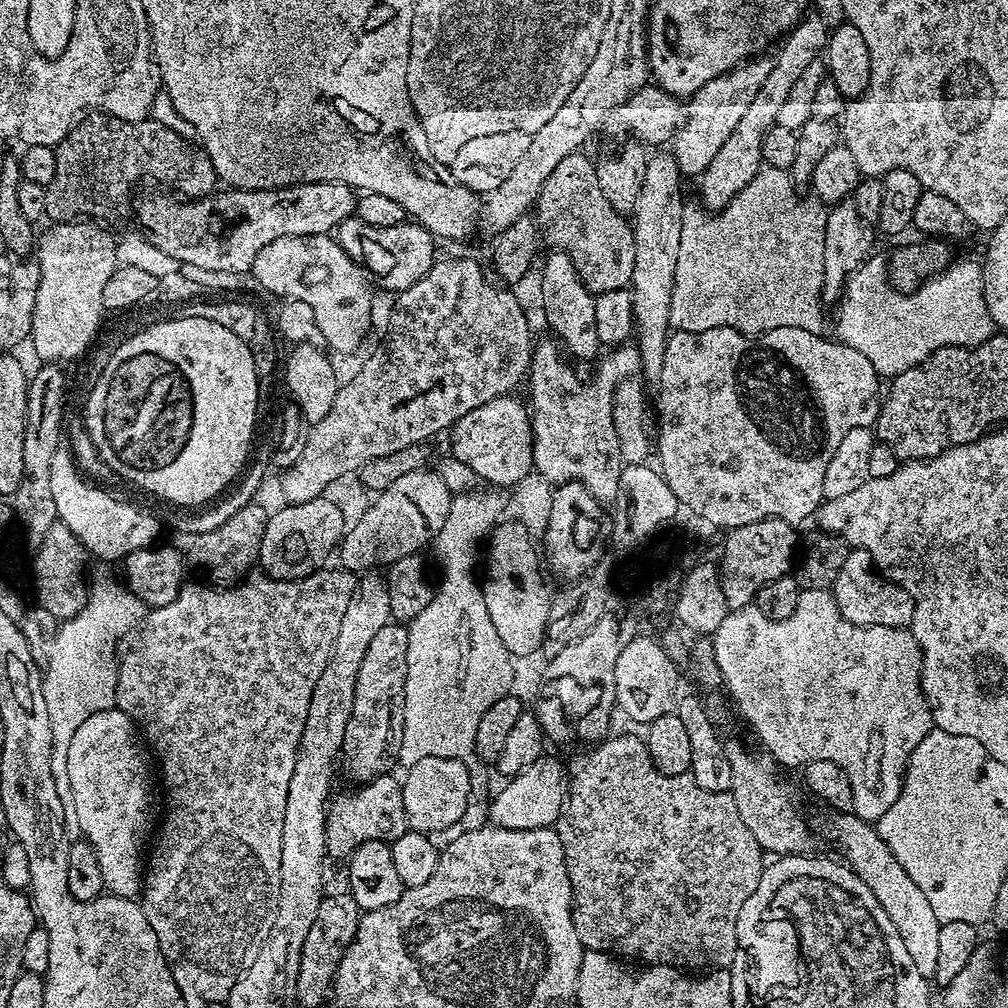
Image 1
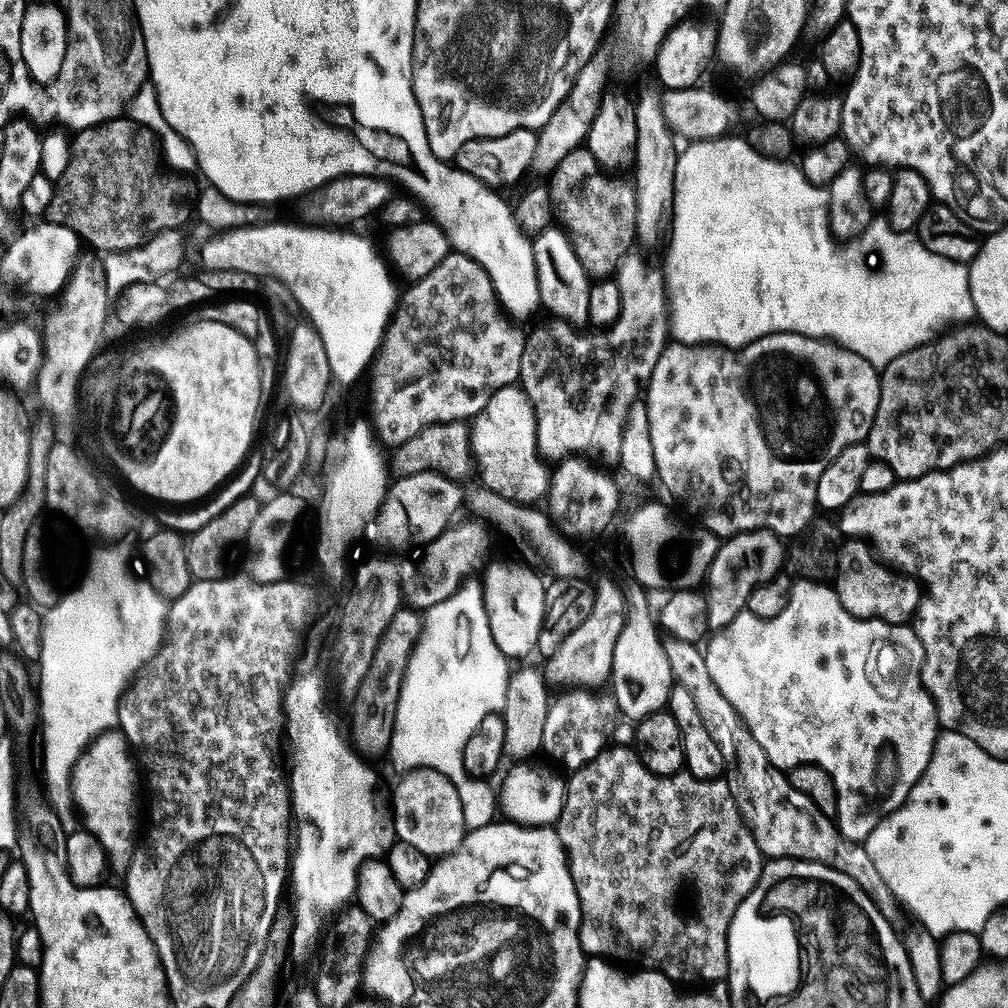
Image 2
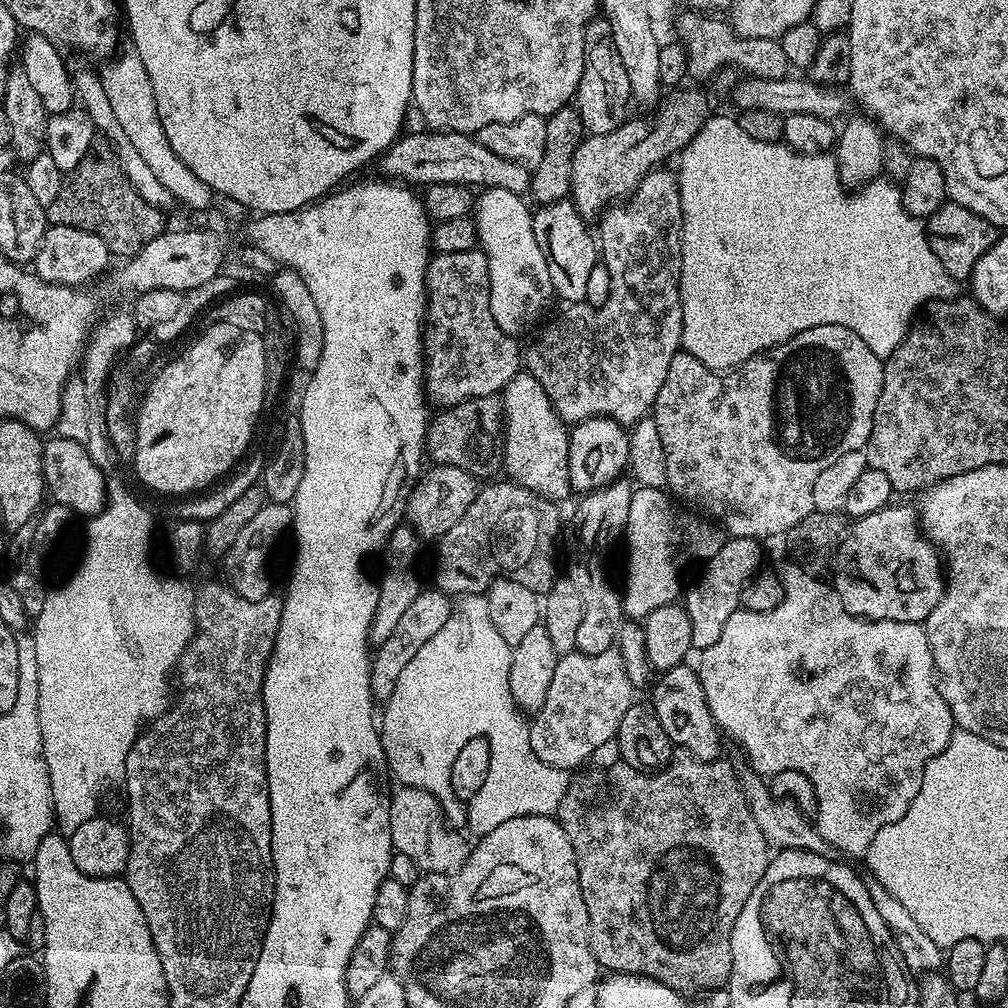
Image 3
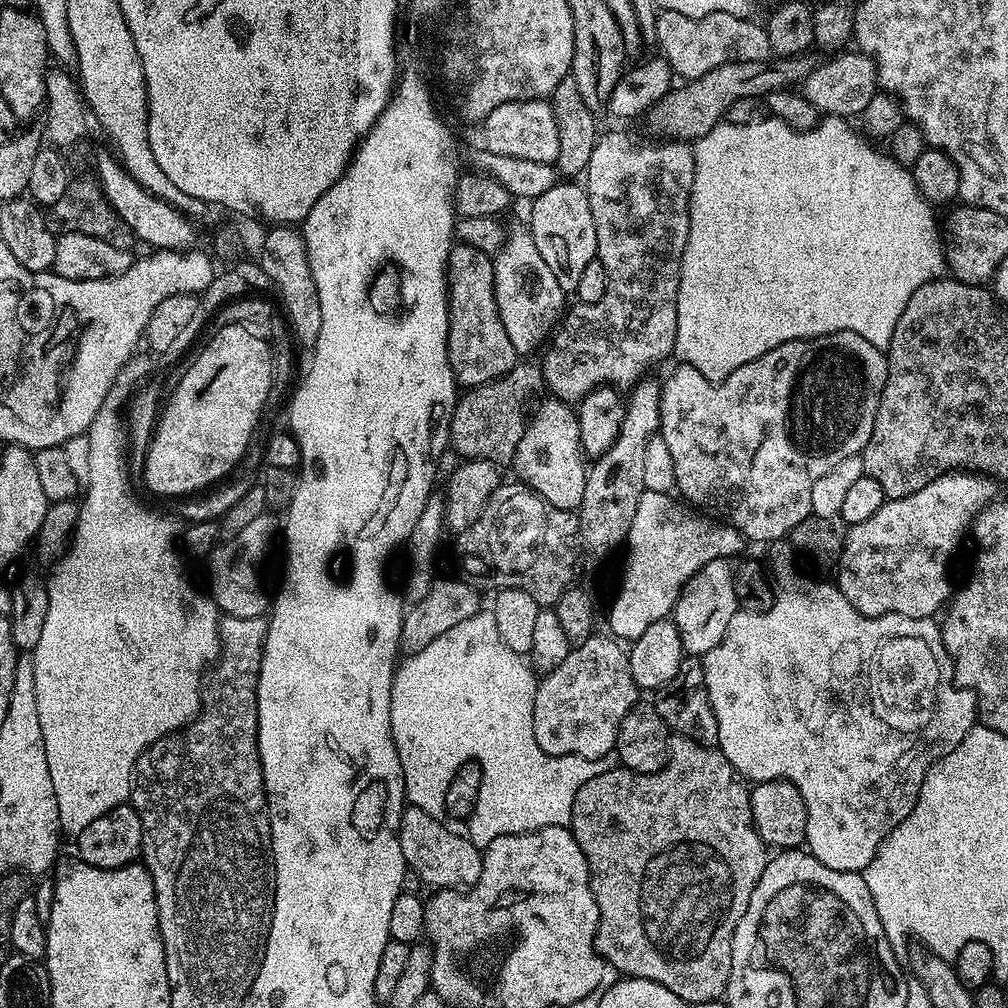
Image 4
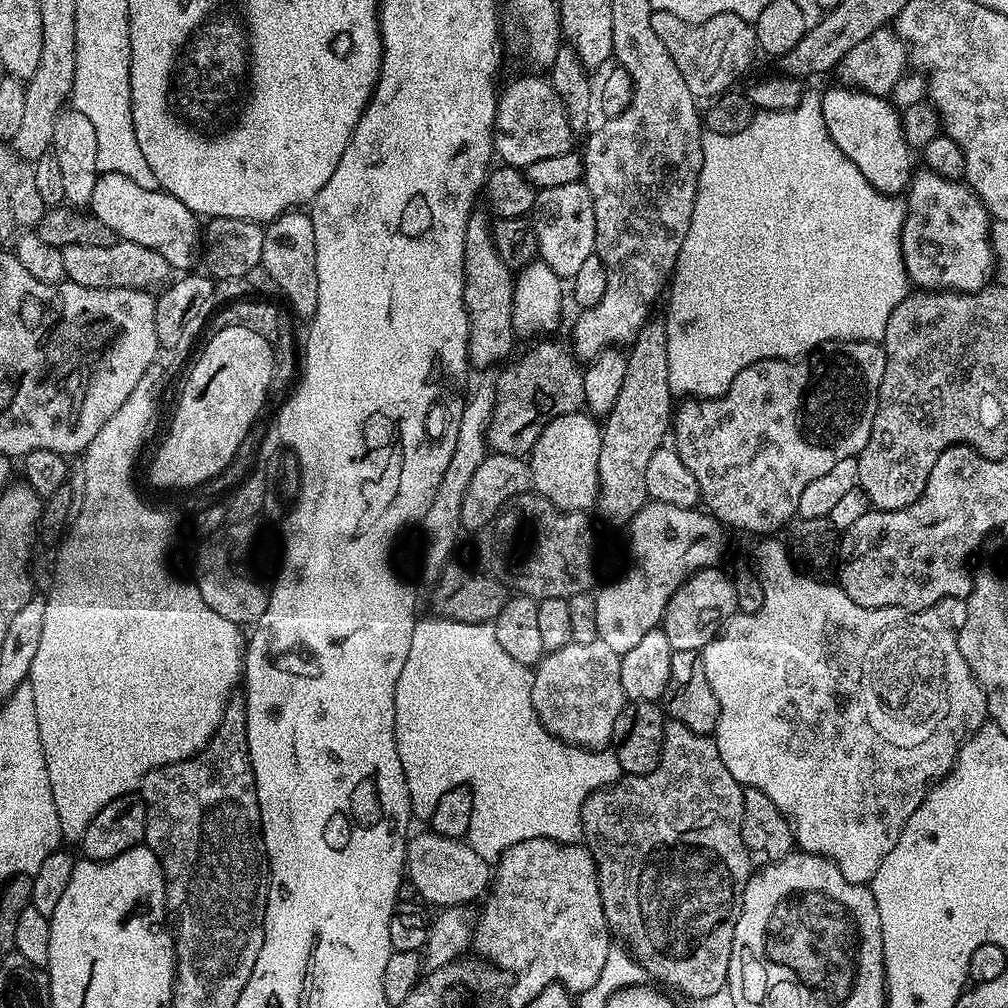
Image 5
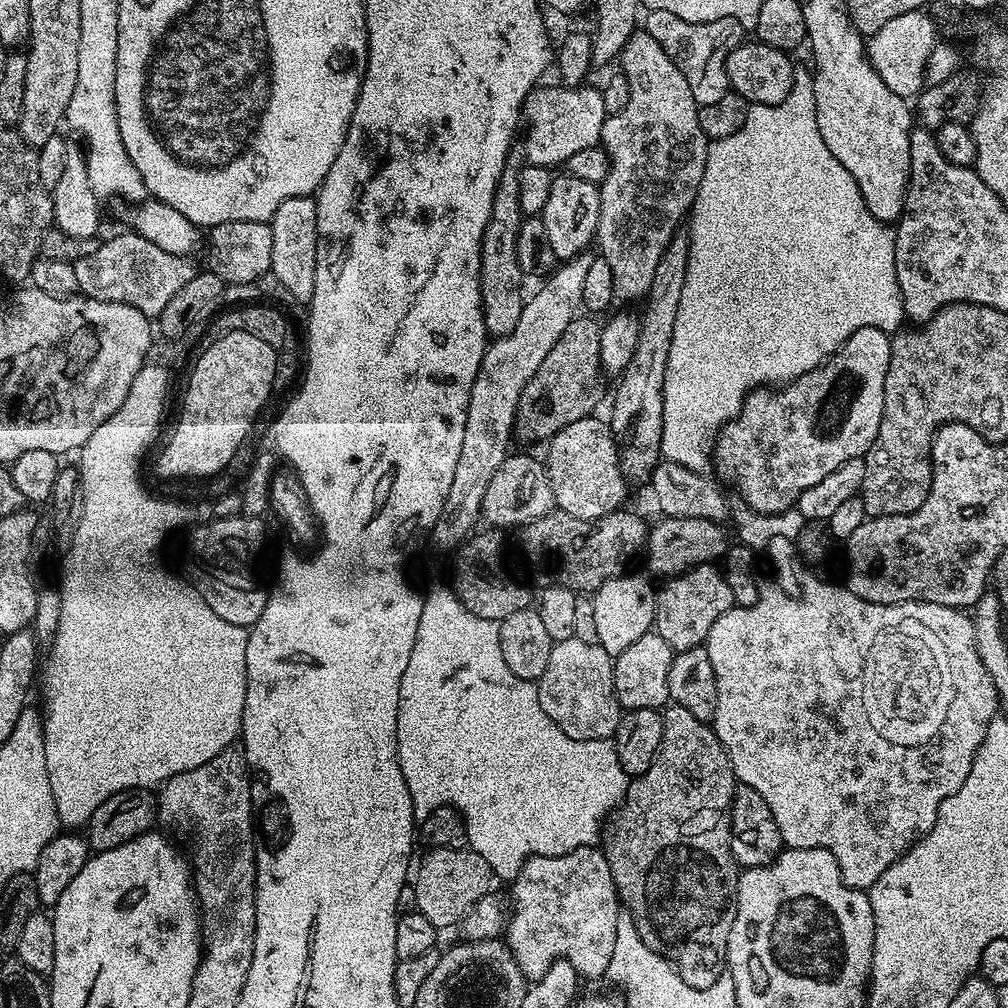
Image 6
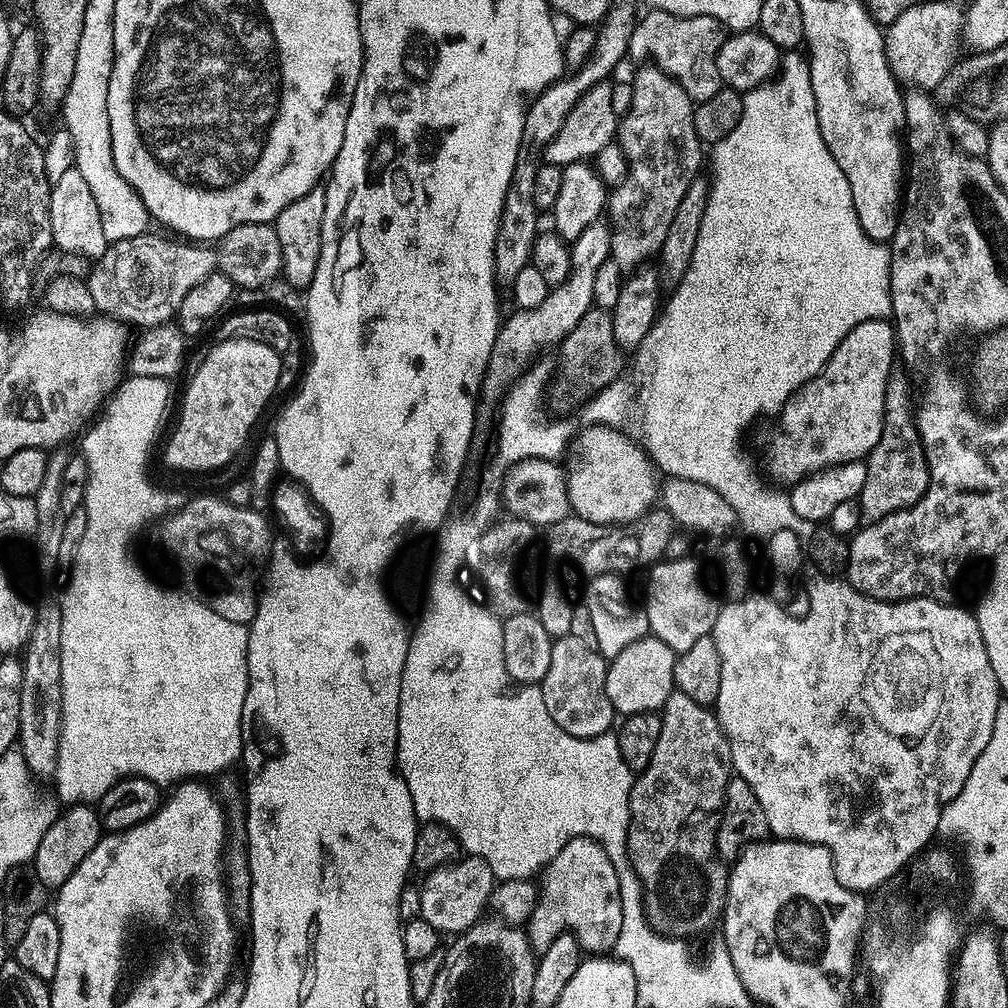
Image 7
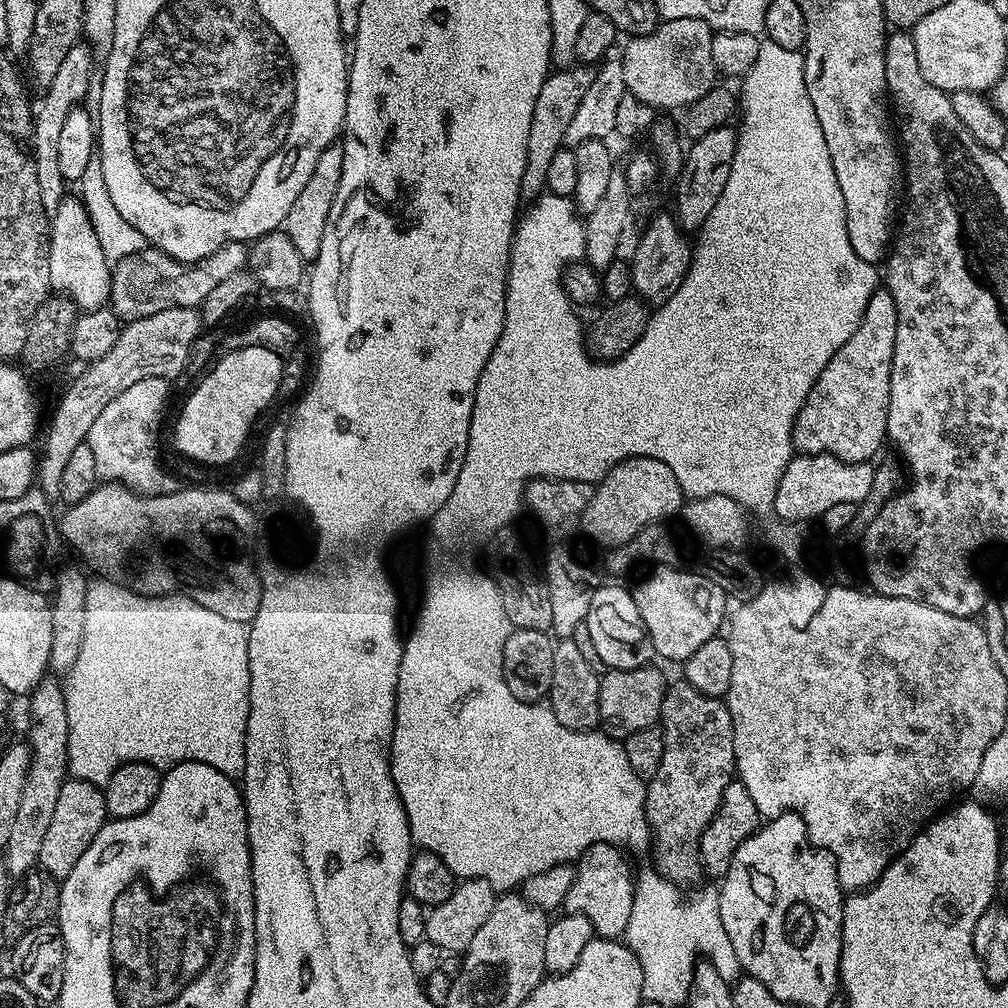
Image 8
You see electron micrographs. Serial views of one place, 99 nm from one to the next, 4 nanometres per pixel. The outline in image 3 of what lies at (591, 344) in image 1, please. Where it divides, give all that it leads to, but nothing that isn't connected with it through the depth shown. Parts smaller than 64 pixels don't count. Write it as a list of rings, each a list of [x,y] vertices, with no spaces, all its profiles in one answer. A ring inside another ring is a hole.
[[[571,199],[556,200],[552,204],[537,207],[532,214],[534,238],[548,260],[548,269],[555,295],[564,302],[580,302],[586,294],[586,278],[590,270],[598,263],[598,244],[588,233],[585,217],[580,215]]]

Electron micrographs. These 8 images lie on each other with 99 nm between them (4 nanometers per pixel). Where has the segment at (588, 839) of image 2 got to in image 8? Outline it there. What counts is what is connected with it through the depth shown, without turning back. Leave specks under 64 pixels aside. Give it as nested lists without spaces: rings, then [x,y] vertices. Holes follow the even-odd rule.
[[[687,682],[669,683],[664,690],[664,701],[658,721],[664,729],[664,749],[662,766],[647,781],[642,795],[642,811],[648,820],[648,831],[651,839],[656,840],[656,860],[654,867],[667,880],[692,884],[702,876],[700,863],[700,839],[706,826],[714,818],[722,802],[722,794],[728,783],[734,779],[736,755],[734,754],[734,726],[730,710],[723,699],[707,696]]]

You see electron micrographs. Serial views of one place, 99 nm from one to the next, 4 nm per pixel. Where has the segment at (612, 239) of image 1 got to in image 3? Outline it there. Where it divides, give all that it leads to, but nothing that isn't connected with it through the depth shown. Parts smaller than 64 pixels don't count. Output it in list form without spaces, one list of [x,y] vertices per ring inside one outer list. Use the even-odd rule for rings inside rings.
[[[684,87],[669,91],[672,93],[659,101],[660,113],[653,128],[629,118],[610,134],[588,134],[581,139],[570,165],[570,199],[581,216],[591,218],[595,212],[603,213],[613,202],[631,197],[650,170],[660,166],[667,156],[675,157],[696,137],[710,115],[708,96],[700,88]]]

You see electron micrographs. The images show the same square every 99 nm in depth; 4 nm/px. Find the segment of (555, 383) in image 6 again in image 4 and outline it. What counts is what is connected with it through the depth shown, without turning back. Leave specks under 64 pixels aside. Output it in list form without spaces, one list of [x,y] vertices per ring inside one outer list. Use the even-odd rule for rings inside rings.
[[[521,361],[506,375],[490,383],[479,383],[465,395],[463,393],[451,416],[449,443],[453,453],[456,452],[464,460],[490,461],[497,466],[509,465],[530,419],[532,406],[529,404],[540,390],[543,391],[544,385],[543,369],[537,363],[534,365]]]

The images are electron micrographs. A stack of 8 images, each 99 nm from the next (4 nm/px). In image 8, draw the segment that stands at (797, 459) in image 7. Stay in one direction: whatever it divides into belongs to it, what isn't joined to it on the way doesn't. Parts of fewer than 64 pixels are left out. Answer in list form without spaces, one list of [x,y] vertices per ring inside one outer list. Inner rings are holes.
[[[877,287],[866,306],[866,314],[862,314],[862,322],[858,322],[858,330],[850,334],[848,341],[826,362],[830,368],[846,368],[836,376],[817,378],[806,402],[802,406],[802,418],[797,418],[798,430],[792,431],[792,447],[797,453],[818,455],[825,453],[836,456],[846,463],[863,464],[871,461],[872,455],[886,444],[888,435],[888,407],[890,406],[890,362],[894,358],[894,338],[898,330],[898,310],[894,306],[894,298],[887,287]]]

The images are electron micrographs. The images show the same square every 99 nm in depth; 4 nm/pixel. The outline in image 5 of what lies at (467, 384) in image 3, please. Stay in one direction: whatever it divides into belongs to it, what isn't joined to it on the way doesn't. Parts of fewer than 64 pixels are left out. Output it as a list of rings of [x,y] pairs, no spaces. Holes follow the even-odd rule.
[[[480,210],[473,211],[468,220],[464,243],[464,305],[468,311],[468,362],[473,369],[488,368],[499,360],[507,361],[512,352],[512,311],[514,310],[514,272],[498,254],[493,225]]]

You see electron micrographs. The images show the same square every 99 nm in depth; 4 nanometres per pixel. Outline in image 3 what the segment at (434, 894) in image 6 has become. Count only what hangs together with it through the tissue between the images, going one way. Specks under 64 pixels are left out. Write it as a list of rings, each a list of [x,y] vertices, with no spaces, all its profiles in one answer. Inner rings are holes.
[[[397,787],[397,792],[391,793],[390,802],[390,834],[392,835],[392,847],[397,852],[406,854],[406,858],[414,858],[414,862],[421,873],[430,872],[457,872],[468,861],[470,844],[463,840],[461,833],[451,827],[445,820],[443,806],[437,793],[427,792],[424,788]]]

